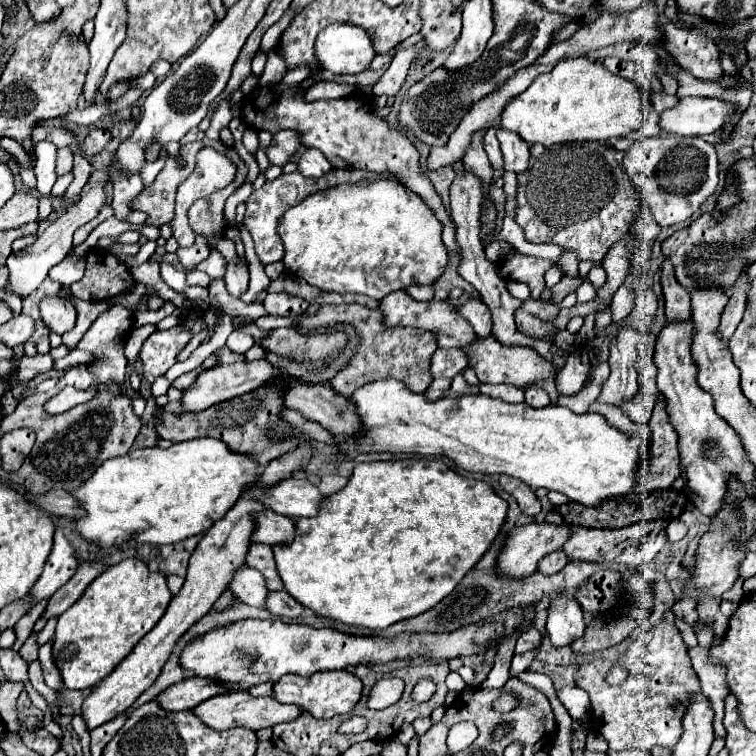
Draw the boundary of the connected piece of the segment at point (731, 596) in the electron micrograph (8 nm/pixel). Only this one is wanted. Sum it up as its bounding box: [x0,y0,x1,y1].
[722,577,743,603]

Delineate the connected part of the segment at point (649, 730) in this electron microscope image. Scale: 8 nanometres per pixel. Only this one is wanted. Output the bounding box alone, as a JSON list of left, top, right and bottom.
[575,619,701,751]

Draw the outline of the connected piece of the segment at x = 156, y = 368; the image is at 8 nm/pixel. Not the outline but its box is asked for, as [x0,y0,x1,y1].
[141,313,207,383]

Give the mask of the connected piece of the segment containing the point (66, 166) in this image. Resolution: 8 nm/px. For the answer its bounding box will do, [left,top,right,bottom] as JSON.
[55,147,73,176]

